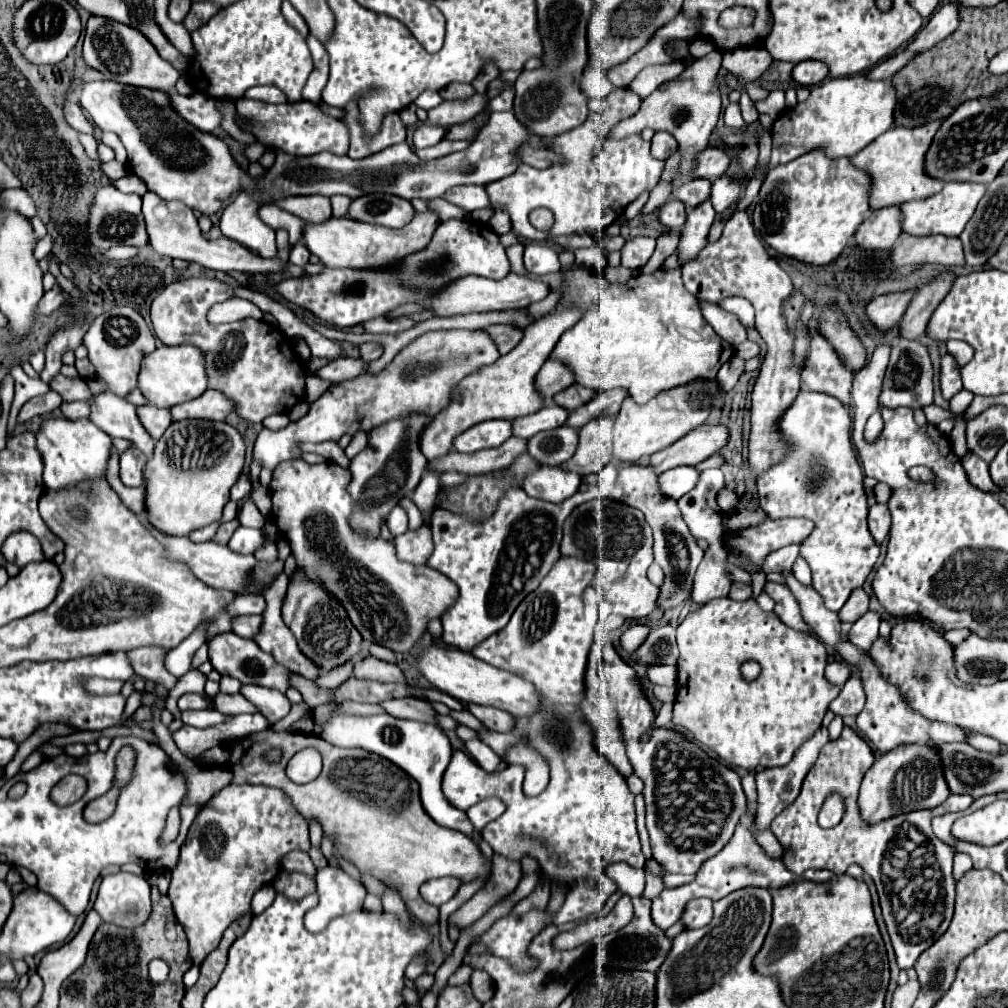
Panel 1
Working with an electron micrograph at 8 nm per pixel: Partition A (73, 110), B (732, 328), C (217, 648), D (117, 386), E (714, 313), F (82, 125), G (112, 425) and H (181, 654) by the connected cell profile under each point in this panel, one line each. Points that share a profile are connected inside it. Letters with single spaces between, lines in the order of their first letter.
A F
B E
C
D
G
H

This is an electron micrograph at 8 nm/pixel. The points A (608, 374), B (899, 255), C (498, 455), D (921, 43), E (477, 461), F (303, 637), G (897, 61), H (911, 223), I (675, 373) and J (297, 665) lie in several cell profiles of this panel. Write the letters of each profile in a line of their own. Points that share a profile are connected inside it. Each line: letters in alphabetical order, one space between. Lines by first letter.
A I
B
C E
D
F
G
H
J

